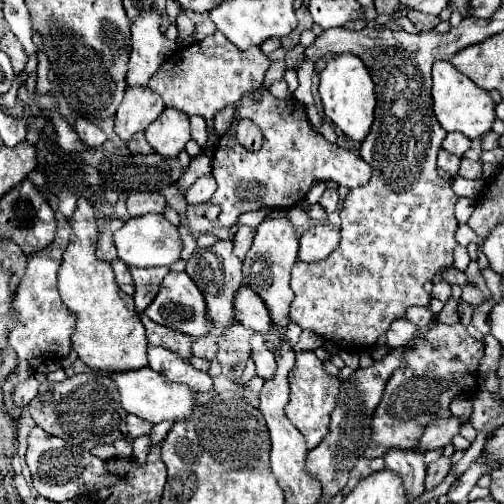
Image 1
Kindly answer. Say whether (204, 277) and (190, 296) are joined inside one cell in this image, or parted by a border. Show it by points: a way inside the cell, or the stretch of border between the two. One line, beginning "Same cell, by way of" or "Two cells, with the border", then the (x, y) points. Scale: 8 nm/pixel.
Two cells, with the border (186, 271), (186, 274), (196, 283), (198, 290), (204, 295), (204, 300), (206, 301), (205, 317), (211, 325), (210, 332), (205, 336), (193, 338)

